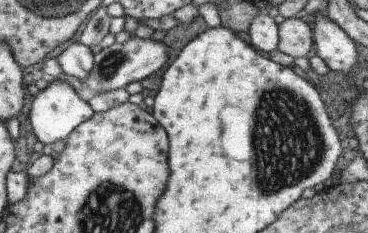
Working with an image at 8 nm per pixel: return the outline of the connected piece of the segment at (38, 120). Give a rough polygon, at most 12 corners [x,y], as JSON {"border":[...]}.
{"border":[[48,79],[28,119],[41,144],[63,140],[92,114],[66,81]]}

